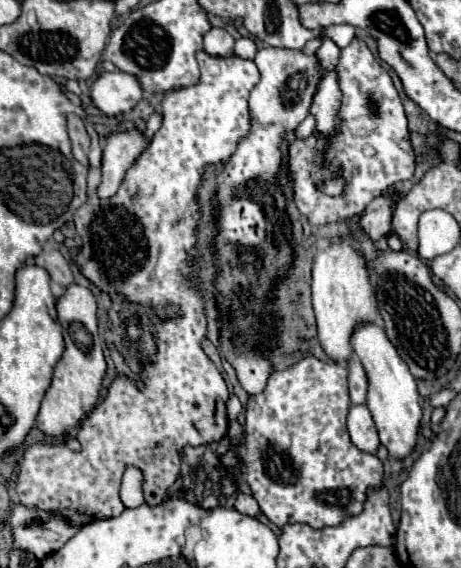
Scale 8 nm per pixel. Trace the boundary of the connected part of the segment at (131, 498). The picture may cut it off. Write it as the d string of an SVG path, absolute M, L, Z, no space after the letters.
M126 467L120 487L120 499L126 507L140 507L144 503L144 475L138 467Z

